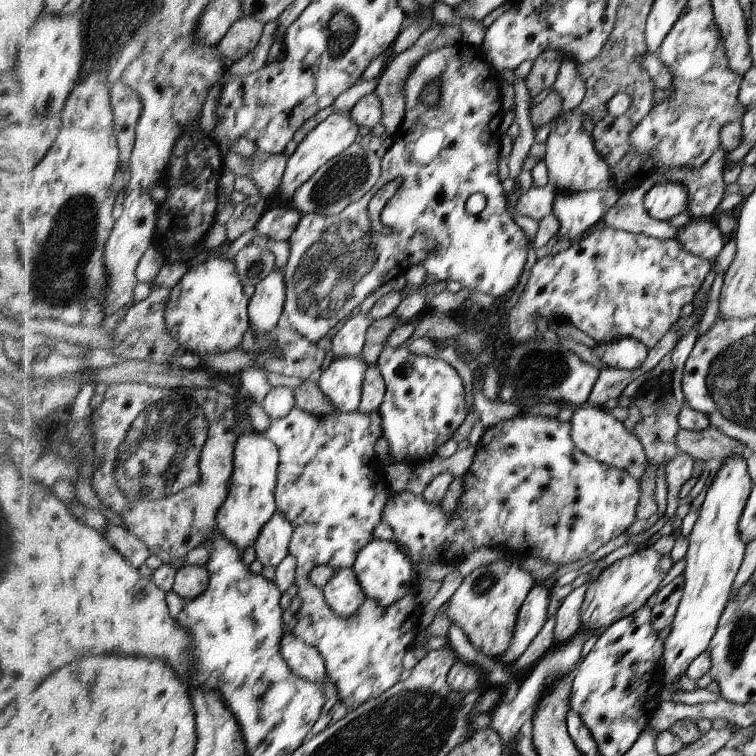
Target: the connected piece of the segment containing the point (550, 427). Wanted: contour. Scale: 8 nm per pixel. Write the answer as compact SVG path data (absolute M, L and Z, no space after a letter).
M524 413L485 429L476 447L474 462L464 475L463 493L452 517L440 514L442 510L441 503L439 506L433 506L430 501L425 499L423 494L412 494L412 492L406 490L393 491L392 496L388 497L386 507L383 508L382 522L393 530L393 540L398 544L404 545L404 548L408 551L408 556L411 556L411 559L416 563L444 563L459 566L464 557L482 548L482 546L486 546L490 548L506 548L507 551L514 552L514 555L519 560L538 557L561 566L571 562L578 562L578 560L594 554L600 546L604 546L614 536L620 536L620 534L624 533L635 521L636 505L638 504L640 491L638 482L636 482L636 478L631 473L626 472L624 469L602 464L577 449L571 439L571 424L569 422L562 423L554 417L534 417Z

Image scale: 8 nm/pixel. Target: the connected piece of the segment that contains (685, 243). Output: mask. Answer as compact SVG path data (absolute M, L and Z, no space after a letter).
M692 218L672 239L679 241L686 252L709 261L720 254L726 242L714 218Z

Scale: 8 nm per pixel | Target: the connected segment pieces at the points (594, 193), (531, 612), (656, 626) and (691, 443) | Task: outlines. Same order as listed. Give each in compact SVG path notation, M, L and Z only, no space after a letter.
M616 188L603 190L591 190L583 193L564 193L556 190L555 203L552 214L558 219L559 231L557 240L566 240L569 245L578 243L580 239L586 238L586 233L599 218L619 199L621 191Z
M536 585L532 588L519 612L513 644L496 661L504 664L516 662L524 654L548 618L548 602L550 592L546 590L546 586Z
M681 573L656 594L656 601L651 610L651 625L657 634L674 622L675 612L678 610L678 602L682 598L684 587L685 576Z
M708 427L701 431L678 429L675 444L680 452L689 454L694 460L718 460L722 462L727 456L745 452L747 448L737 440L720 432L719 428Z

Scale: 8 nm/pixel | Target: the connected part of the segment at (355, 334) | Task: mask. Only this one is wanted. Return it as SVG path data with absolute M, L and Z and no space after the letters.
M357 314L347 320L332 338L332 354L336 359L362 356L363 346L367 340L367 328L372 320L366 314Z

